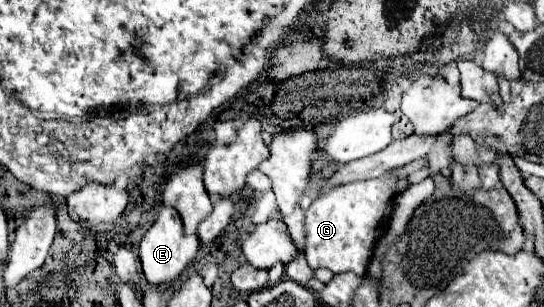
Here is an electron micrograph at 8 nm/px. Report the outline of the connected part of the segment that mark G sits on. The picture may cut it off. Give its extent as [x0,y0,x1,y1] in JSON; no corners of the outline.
[305,173,395,277]

